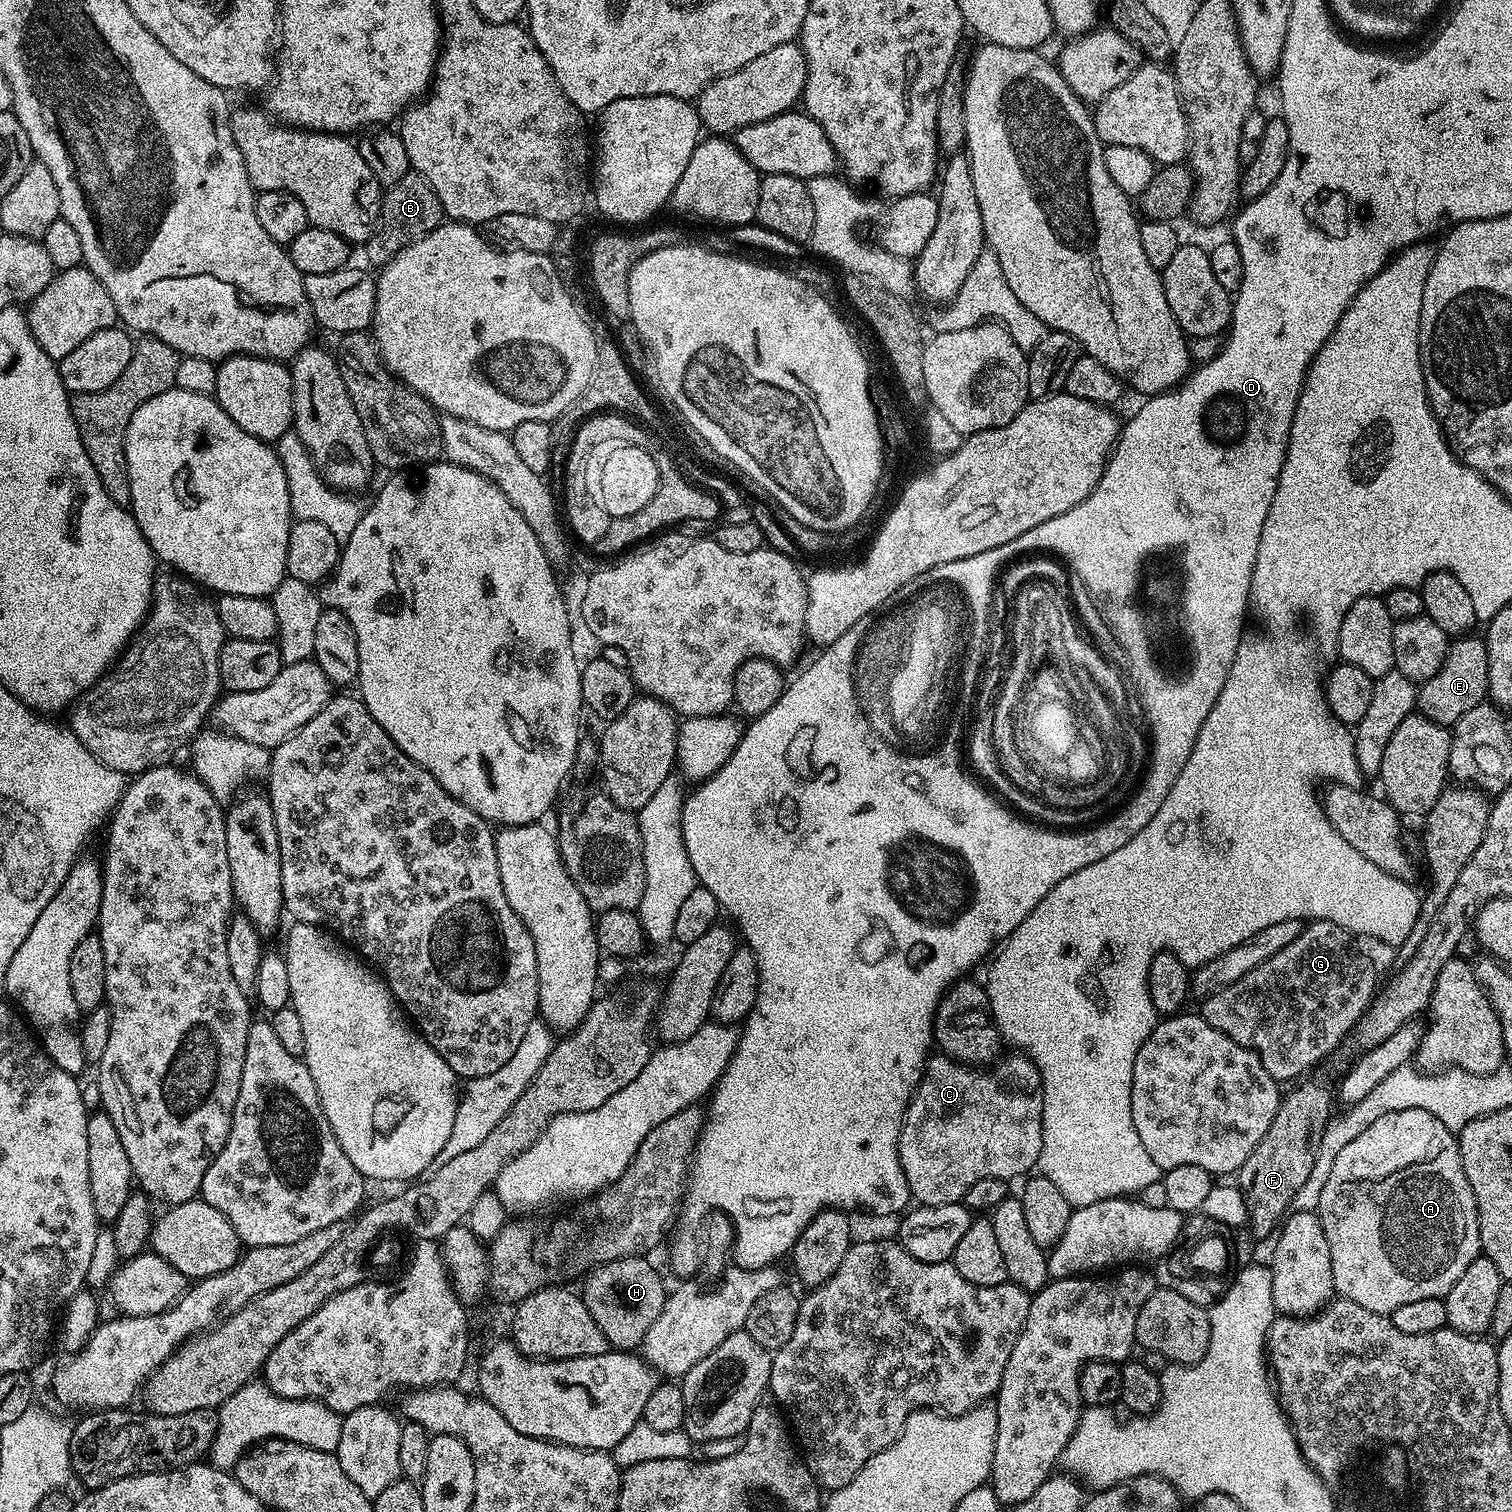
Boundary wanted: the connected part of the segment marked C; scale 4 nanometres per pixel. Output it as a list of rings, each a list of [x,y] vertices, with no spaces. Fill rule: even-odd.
[[[943,1054],[929,1055],[928,1063],[924,1069],[924,1076],[920,1079],[920,1085],[916,1088],[916,1093],[908,1101],[908,1108],[904,1112],[904,1121],[900,1131],[900,1161],[902,1170],[906,1174],[908,1189],[913,1197],[920,1204],[929,1204],[930,1206],[942,1206],[943,1204],[958,1204],[963,1201],[966,1190],[974,1186],[981,1178],[998,1178],[1009,1182],[1015,1181],[1015,1176],[1024,1178],[1029,1175],[1039,1165],[1040,1155],[1042,1154],[1042,1082],[1034,1062],[1029,1060],[1023,1054],[1012,1054],[1016,1056],[1005,1055],[997,1059],[995,1063],[988,1067],[973,1066],[970,1064],[960,1064],[952,1060],[949,1056]]]

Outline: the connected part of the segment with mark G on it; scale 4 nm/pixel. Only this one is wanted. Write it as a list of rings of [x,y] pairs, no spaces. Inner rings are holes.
[[[1311,921],[1302,934],[1298,934],[1290,946],[1282,946],[1274,958],[1266,958],[1266,962],[1254,966],[1250,974],[1242,974],[1238,982],[1203,997],[1201,1004],[1204,1005],[1198,1008],[1199,1015],[1210,1022],[1214,1030],[1222,1030],[1226,1038],[1234,1038],[1238,1046],[1246,1046],[1258,1054],[1262,1066],[1266,1066],[1276,1081],[1295,1081],[1311,1073],[1308,1071],[1319,1060],[1330,1055],[1343,1042],[1344,1035],[1355,1029],[1377,995],[1376,968],[1356,949],[1355,942],[1353,933],[1334,922]]]

